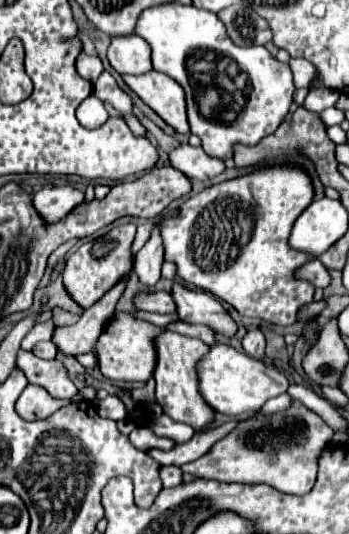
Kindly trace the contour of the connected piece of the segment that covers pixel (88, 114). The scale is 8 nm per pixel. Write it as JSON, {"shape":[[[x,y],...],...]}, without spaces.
{"shape":[[[93,94],[89,98],[85,98],[79,108],[77,108],[77,120],[85,126],[85,128],[99,128],[105,118],[109,118],[103,102],[99,98],[95,98]]]}

